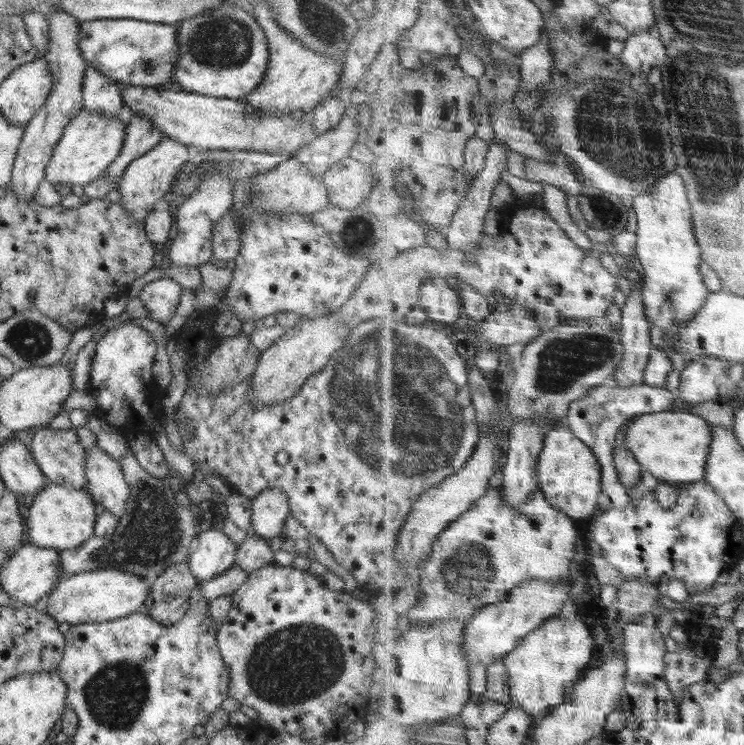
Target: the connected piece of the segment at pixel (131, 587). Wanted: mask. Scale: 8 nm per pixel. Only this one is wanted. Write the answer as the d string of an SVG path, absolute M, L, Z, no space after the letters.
M108 569L79 572L70 577L60 578L52 592L41 601L41 612L52 617L57 624L90 624L119 619L140 610L140 606L148 598L150 586L146 578L126 571Z

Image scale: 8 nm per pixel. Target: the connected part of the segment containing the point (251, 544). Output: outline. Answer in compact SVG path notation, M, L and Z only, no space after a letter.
M249 533L238 547L235 564L250 573L270 564L274 558L275 553L267 540L259 535Z

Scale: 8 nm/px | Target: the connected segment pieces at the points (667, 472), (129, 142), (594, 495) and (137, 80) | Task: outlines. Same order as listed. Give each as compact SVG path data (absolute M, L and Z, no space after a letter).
M656 412L636 416L626 428L626 444L636 453L643 470L670 483L693 483L706 480L708 458L712 452L715 432L707 417L695 412Z
M133 115L129 124L126 124L124 144L120 148L120 154L116 156L116 160L112 160L112 164L108 164L105 174L110 179L120 182L128 164L154 148L164 137L164 133L148 120L148 117Z
M564 424L548 433L538 464L540 489L557 509L574 519L594 518L604 505L603 464L595 449Z
M100 19L100 20L88 20L81 22L80 24L80 51L86 59L87 65L96 65L96 69L102 71L104 75L108 76L110 79L116 79L121 84L126 84L130 86L140 86L140 87L157 87L159 88L165 82L170 82L173 80L172 70L176 68L176 60L180 58L180 46L177 45L177 34L176 26L155 22L148 22L145 20L134 20L134 19Z

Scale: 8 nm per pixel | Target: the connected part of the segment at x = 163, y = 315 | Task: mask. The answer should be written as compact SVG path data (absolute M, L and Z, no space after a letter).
M169 277L148 282L140 290L138 298L150 310L153 320L165 325L178 307L182 286Z

